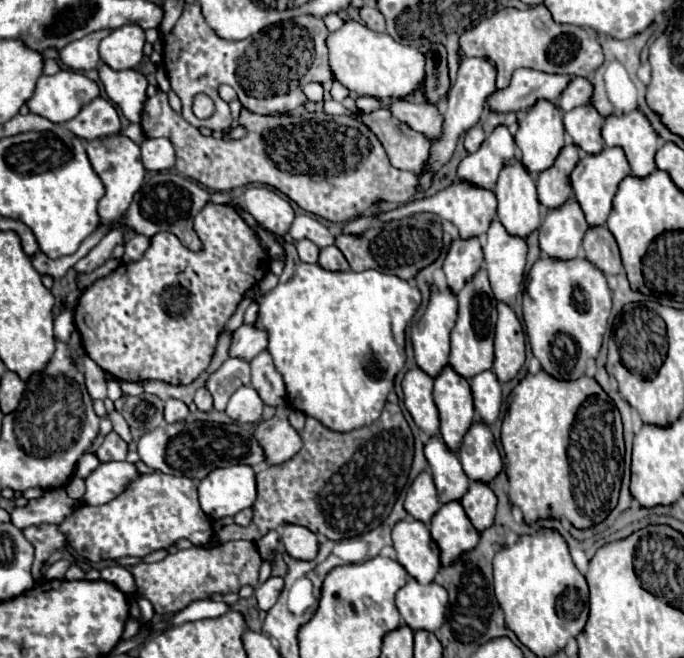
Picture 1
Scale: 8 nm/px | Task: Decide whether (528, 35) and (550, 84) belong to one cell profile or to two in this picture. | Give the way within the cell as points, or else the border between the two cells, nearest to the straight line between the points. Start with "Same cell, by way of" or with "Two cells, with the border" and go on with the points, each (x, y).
Two cells, with the border (497, 90), (505, 89), (510, 84), (513, 72), (521, 68), (535, 69), (536, 71), (542, 71), (542, 73), (567, 75), (571, 77)

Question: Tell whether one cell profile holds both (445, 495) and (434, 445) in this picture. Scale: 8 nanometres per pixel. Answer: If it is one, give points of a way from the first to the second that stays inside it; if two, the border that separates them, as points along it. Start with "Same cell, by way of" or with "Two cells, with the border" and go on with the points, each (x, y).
Same cell, by way of (458, 488)

